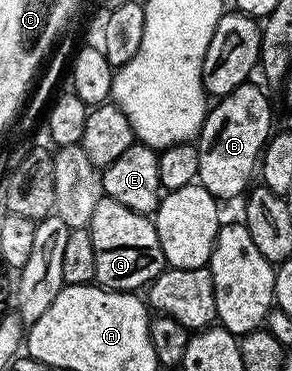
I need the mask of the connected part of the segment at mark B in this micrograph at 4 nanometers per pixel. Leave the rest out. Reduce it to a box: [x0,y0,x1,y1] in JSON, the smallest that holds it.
[197,80,273,200]

